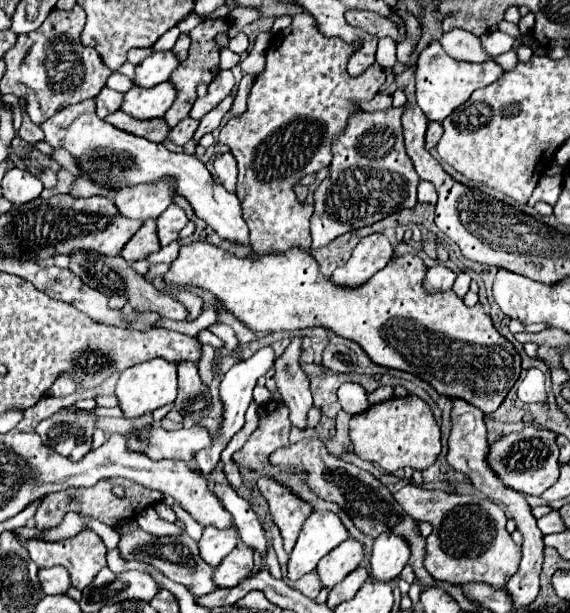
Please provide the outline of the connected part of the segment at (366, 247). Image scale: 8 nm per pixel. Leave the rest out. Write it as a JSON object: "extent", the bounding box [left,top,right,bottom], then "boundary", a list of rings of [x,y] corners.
{"extent":[331,234,393,288],"boundary":[[[385,234],[365,236],[355,246],[351,260],[345,266],[337,268],[331,276],[331,280],[335,280],[337,284],[355,288],[355,286],[367,282],[367,278],[371,278],[375,272],[385,268],[387,262],[391,260],[391,256],[393,256],[393,248]]]}

